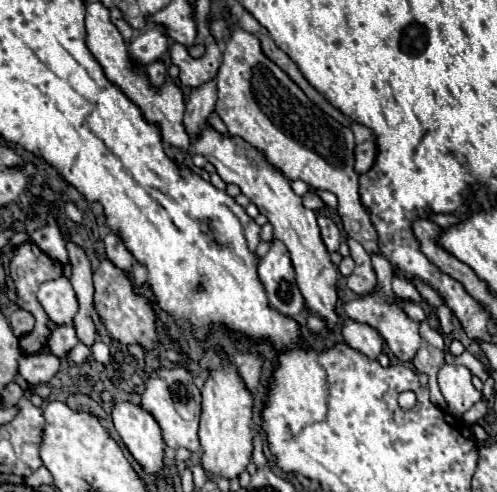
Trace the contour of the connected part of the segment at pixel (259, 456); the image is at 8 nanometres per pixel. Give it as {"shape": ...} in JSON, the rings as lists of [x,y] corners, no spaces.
{"shape":[[[256,434],[253,441],[253,453],[251,462],[256,465],[257,468],[263,467],[267,463],[267,458],[263,452],[263,438],[260,434]]]}

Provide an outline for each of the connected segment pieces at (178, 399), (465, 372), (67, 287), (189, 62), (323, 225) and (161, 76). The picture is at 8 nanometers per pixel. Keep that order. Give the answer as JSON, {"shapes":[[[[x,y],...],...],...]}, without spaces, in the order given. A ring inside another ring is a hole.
{"shapes":[[[[185,366],[155,370],[147,380],[147,390],[141,394],[141,406],[155,416],[163,430],[163,440],[171,448],[187,448],[189,452],[199,452],[199,414],[201,414],[201,394],[195,386],[191,374]]],[[[445,364],[439,374],[439,388],[443,392],[443,398],[449,404],[449,410],[453,416],[461,416],[467,412],[475,402],[481,400],[481,392],[471,382],[471,372],[465,366],[459,364]]],[[[61,276],[59,280],[51,280],[47,284],[41,284],[37,298],[45,308],[47,316],[51,318],[51,322],[55,324],[73,322],[77,314],[77,296],[65,276]]],[[[213,38],[208,41],[207,50],[199,59],[191,58],[183,44],[171,46],[171,62],[179,66],[181,88],[199,88],[213,80],[219,72],[222,48]]],[[[319,216],[319,228],[321,228],[321,238],[327,246],[329,252],[335,252],[339,250],[339,244],[341,244],[341,232],[337,228],[337,224],[327,218],[327,216]]],[[[159,60],[159,62],[151,64],[151,66],[147,66],[145,74],[147,74],[147,78],[149,78],[149,82],[151,82],[153,88],[161,88],[163,82],[165,82],[165,78],[167,78],[167,66],[165,66],[165,62]]]]}

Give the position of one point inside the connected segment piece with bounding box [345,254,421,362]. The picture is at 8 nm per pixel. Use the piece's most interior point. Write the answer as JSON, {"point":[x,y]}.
{"point":[380,309]}

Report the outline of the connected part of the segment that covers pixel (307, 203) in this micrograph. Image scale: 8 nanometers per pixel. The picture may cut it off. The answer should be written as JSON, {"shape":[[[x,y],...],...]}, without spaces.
{"shape":[[[307,192],[307,194],[303,194],[303,206],[309,208],[309,210],[319,212],[319,210],[325,208],[325,202],[315,192]]]}

